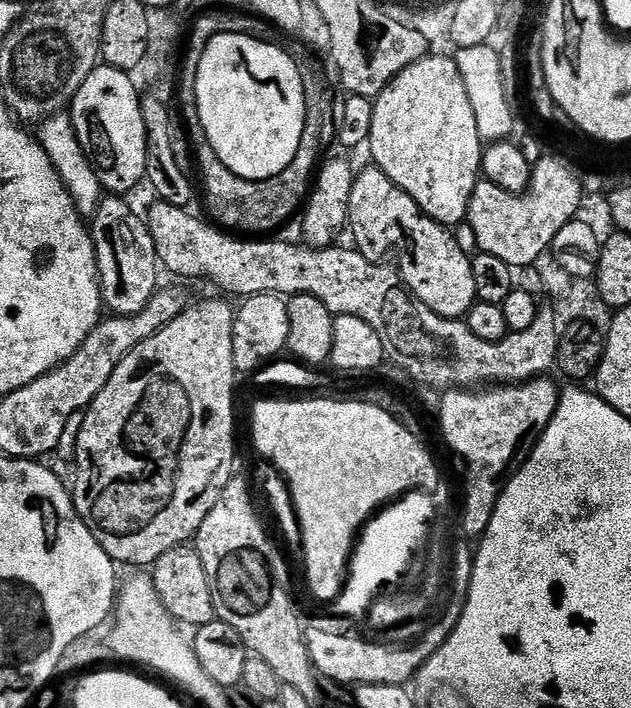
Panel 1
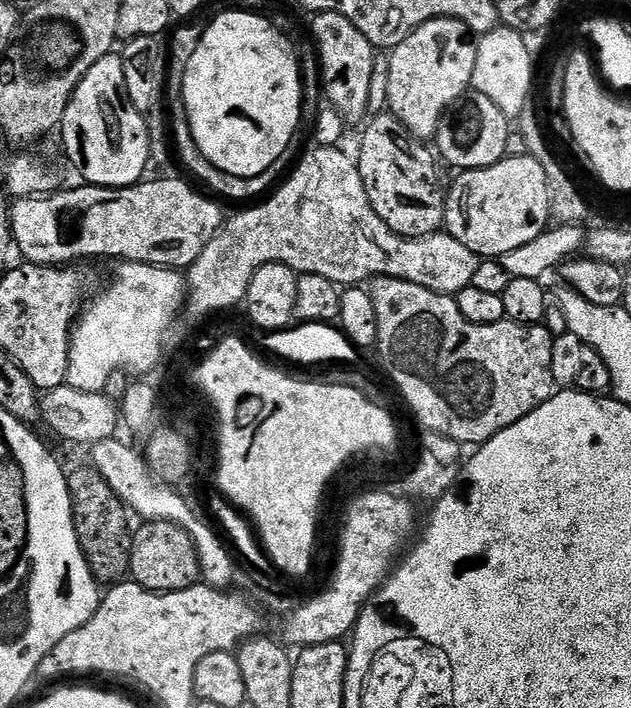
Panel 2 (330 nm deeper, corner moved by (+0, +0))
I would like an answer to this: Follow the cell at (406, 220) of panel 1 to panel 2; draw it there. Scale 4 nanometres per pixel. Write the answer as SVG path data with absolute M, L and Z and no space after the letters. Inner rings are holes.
M391 114L373 115L364 130L358 163L362 182L366 186L366 198L370 198L370 206L374 206L378 218L382 218L382 222L386 222L386 226L390 226L390 230L394 230L394 234L399 236L428 236L432 232L441 231L446 196L442 188L440 192L440 180L436 177L438 160L433 149L425 141L412 136L410 130L402 126L399 118Z

